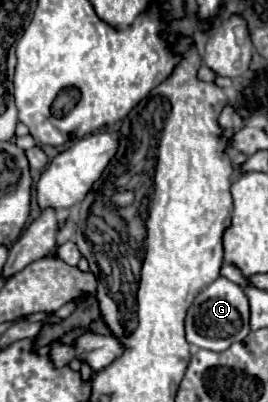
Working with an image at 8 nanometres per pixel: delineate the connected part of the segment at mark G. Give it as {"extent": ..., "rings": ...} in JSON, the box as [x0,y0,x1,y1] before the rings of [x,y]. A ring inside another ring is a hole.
{"extent":[186,276,250,352],"rings":[[[220,276],[210,286],[206,286],[190,306],[186,316],[186,338],[196,348],[222,352],[234,342],[242,342],[242,338],[246,338],[246,334],[250,332],[248,316],[250,316],[250,308],[242,286]]]}

